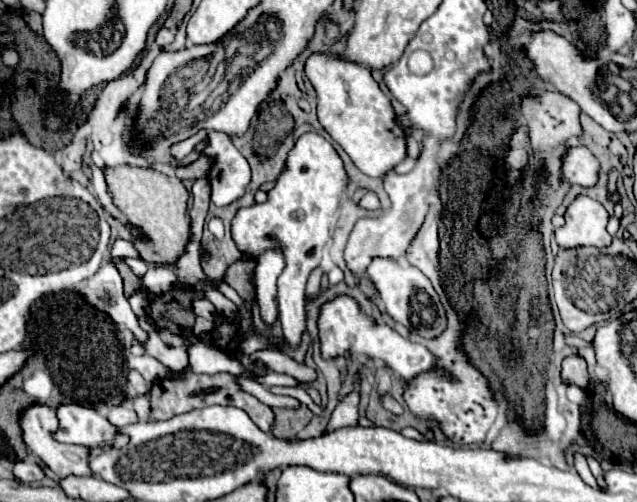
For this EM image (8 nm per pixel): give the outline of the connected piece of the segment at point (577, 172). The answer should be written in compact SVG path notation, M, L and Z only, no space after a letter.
M572 146L564 160L564 180L570 184L578 184L582 188L592 188L598 182L600 162L594 154L584 146Z

